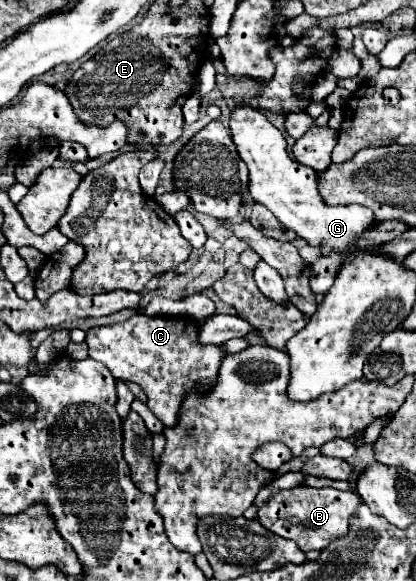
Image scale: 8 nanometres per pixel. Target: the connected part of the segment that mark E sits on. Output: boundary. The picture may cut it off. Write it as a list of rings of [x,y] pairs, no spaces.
[[[145,16],[141,24],[135,24],[131,30],[111,38],[99,54],[75,70],[65,94],[75,114],[85,124],[109,126],[115,120],[123,120],[129,126],[129,144],[151,148],[171,144],[181,136],[183,130],[181,108],[191,94],[191,82],[209,56],[205,46],[209,46],[209,16],[165,16],[165,20]]]

